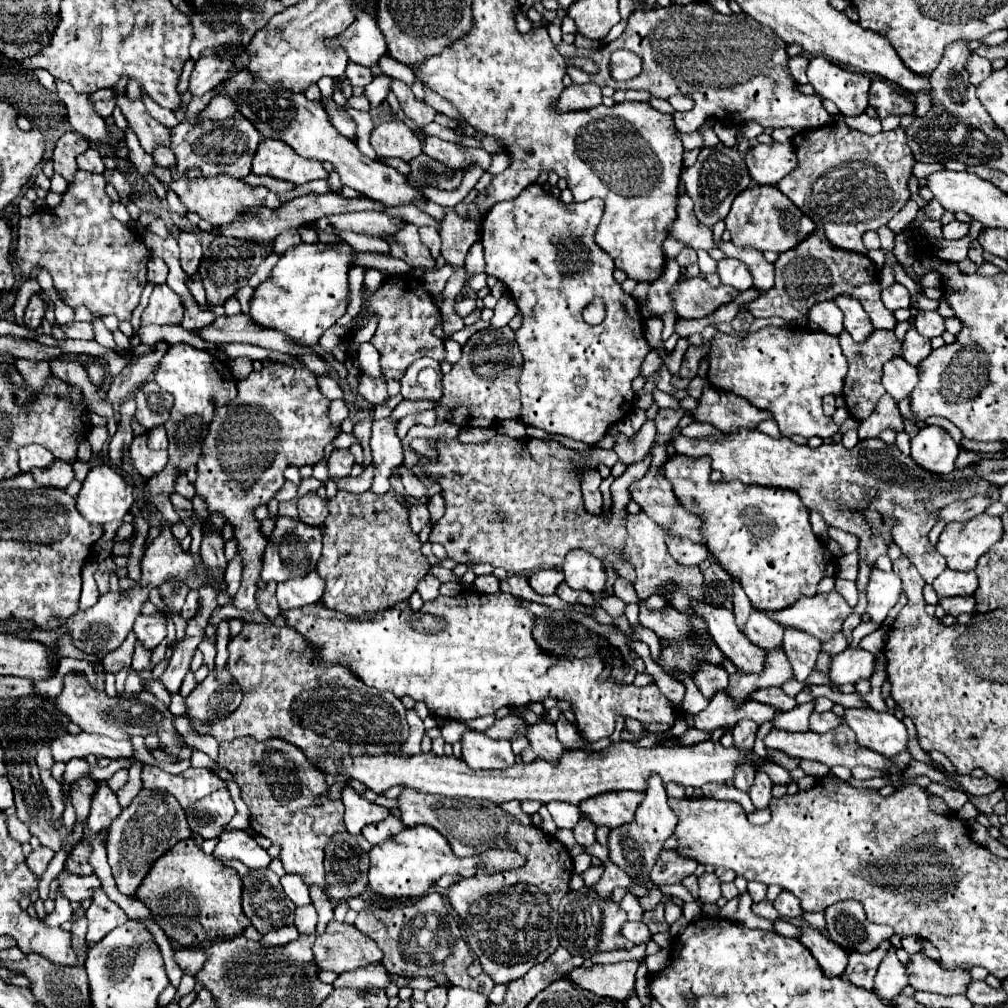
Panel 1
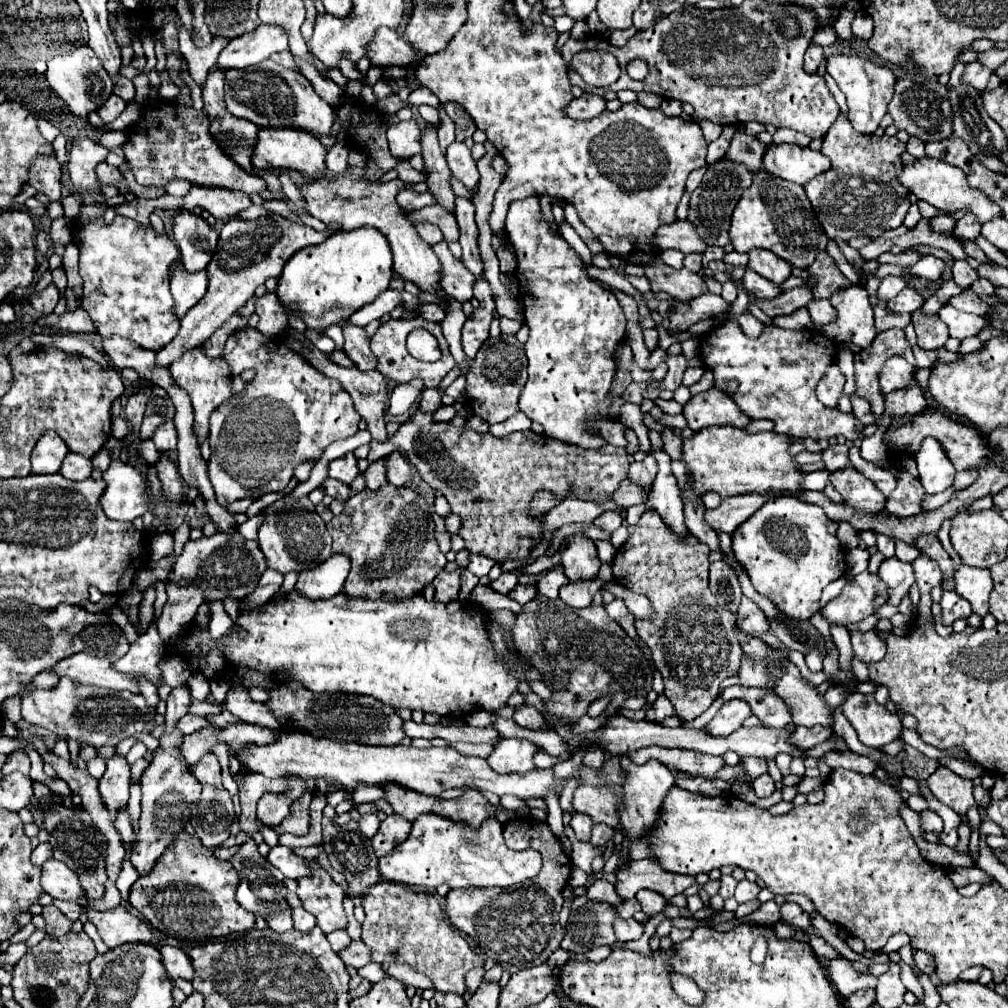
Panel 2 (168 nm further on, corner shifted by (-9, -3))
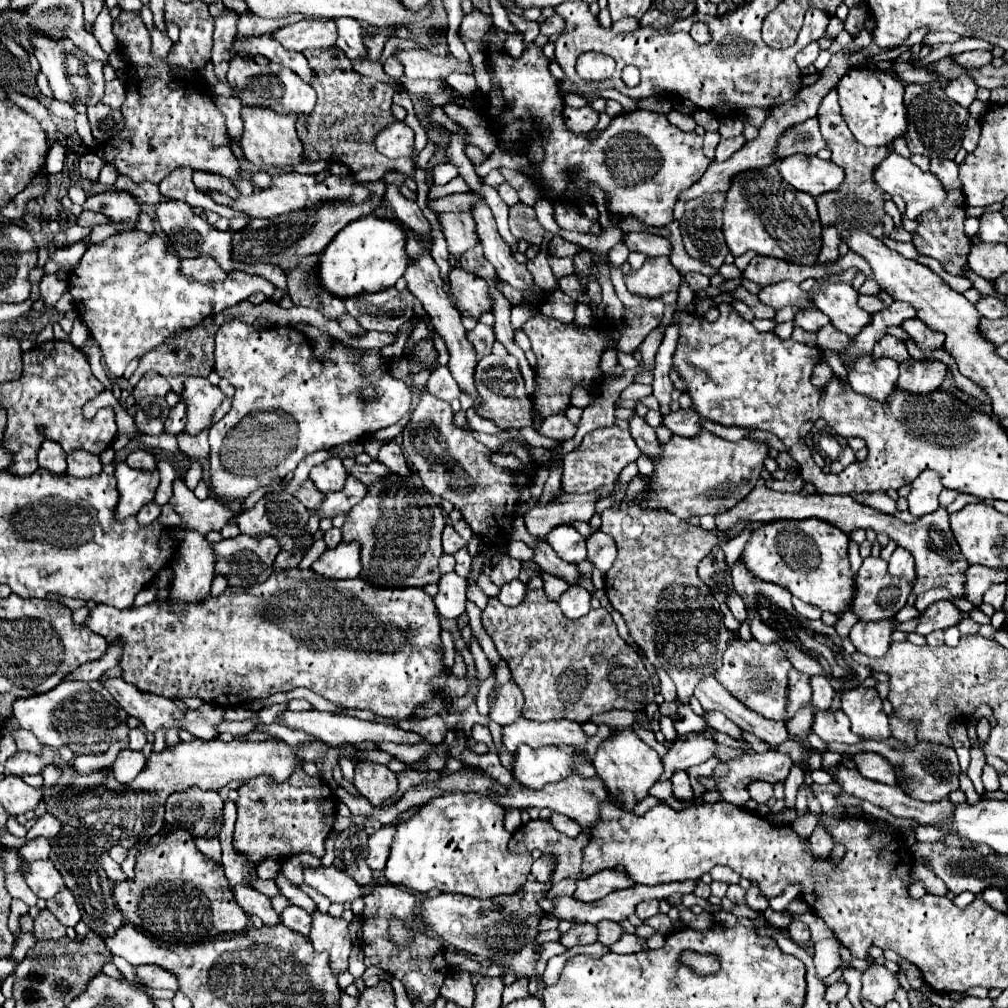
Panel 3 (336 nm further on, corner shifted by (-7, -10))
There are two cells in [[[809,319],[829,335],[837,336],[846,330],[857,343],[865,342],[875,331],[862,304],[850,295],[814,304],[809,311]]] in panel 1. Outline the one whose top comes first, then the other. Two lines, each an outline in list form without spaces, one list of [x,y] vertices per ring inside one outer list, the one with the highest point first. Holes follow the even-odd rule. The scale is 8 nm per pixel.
[[[840,295],[835,302],[843,313],[844,330],[850,333],[854,342],[862,343],[868,340],[875,330],[858,299],[850,295]]]
[[[835,301],[814,304],[809,311],[809,319],[829,335],[837,336],[844,330],[843,313]]]

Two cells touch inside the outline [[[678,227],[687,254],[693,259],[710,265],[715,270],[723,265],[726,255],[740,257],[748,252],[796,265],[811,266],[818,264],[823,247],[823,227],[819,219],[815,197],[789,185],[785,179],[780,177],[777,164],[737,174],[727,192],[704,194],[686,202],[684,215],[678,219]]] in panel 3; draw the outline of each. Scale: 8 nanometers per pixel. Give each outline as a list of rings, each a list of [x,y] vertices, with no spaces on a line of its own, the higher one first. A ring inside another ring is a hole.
[[[777,164],[739,173],[726,192],[723,235],[733,257],[754,252],[796,265],[818,264],[823,247],[823,227],[815,197],[799,191],[780,177]]]
[[[726,192],[700,195],[686,202],[684,215],[678,219],[678,227],[684,249],[698,261],[718,270],[723,265],[726,255],[730,254],[723,235],[723,209],[726,203]]]

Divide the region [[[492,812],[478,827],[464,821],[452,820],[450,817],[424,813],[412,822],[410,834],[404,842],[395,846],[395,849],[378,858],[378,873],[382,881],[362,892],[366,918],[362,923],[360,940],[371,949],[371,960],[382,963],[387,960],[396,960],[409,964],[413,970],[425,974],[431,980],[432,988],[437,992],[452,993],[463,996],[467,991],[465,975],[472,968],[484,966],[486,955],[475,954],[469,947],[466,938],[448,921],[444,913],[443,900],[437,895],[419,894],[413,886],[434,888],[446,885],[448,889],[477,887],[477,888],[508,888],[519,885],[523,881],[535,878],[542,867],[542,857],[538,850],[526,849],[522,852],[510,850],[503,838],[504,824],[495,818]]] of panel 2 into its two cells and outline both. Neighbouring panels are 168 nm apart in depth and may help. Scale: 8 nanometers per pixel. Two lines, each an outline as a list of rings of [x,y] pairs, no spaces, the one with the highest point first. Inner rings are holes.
[[[492,812],[478,827],[450,817],[424,813],[412,822],[410,834],[395,849],[378,858],[378,873],[382,879],[407,886],[434,888],[446,885],[448,889],[508,888],[535,878],[542,867],[542,857],[538,850],[526,849],[522,852],[510,850],[503,838],[504,824]]]
[[[382,880],[362,892],[366,918],[360,940],[371,949],[372,962],[396,960],[409,964],[431,980],[434,991],[463,996],[467,991],[465,975],[472,968],[484,966],[487,957],[475,954],[464,935],[448,921],[441,898],[419,894],[411,887]]]

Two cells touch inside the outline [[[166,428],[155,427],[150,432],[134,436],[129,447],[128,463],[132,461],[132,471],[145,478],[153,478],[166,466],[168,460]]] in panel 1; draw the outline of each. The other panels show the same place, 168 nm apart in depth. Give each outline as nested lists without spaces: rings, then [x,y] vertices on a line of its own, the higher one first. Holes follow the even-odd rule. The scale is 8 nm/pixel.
[[[155,427],[152,431],[148,432],[147,446],[154,451],[167,450],[169,440],[167,439],[166,428]]]
[[[148,432],[134,436],[129,447],[128,463],[132,461],[132,471],[145,478],[153,478],[166,466],[168,460],[167,450],[154,451],[147,446]]]

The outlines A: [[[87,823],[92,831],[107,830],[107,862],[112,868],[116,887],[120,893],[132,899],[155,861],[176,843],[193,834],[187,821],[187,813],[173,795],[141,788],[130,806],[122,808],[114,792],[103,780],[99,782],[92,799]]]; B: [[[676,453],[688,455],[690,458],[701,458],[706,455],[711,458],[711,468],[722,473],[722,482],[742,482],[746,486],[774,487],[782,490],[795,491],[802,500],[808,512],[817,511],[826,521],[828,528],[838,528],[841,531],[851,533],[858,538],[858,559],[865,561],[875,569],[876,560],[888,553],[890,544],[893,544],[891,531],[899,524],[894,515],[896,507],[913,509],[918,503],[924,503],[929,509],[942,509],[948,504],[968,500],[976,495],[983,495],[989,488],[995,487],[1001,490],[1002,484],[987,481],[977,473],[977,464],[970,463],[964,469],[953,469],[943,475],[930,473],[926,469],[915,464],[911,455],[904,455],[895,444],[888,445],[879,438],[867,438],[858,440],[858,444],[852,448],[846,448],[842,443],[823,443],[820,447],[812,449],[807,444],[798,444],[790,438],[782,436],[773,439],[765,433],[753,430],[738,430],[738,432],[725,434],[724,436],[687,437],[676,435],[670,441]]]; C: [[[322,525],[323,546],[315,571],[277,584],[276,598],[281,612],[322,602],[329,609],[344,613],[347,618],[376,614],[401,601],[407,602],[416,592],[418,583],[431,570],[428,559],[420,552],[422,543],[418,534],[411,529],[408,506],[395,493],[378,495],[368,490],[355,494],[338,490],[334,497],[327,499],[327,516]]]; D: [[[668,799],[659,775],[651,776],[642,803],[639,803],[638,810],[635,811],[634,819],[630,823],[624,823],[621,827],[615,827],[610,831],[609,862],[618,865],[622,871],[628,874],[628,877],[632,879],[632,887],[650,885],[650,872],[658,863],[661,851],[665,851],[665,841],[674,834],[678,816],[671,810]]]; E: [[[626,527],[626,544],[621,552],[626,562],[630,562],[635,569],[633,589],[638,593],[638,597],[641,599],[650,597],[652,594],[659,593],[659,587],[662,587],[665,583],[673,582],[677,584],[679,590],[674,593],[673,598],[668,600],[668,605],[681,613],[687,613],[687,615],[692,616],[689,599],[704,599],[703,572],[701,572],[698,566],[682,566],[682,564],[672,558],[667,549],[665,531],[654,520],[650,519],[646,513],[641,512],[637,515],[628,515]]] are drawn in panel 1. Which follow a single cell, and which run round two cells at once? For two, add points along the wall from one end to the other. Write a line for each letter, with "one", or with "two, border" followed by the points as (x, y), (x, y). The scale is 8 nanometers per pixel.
A: two, border (123, 808), (115, 819), (107, 830)
B: one
C: two, border (315, 569), (324, 584), (323, 592), (320, 596), (321, 601)
D: one
E: one

